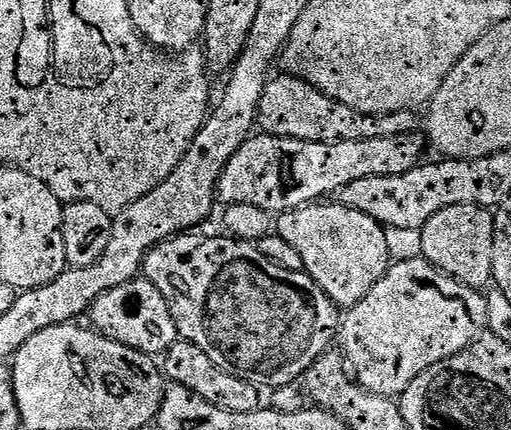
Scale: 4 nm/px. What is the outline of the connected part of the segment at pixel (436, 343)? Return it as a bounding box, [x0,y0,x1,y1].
[338,256,488,398]

